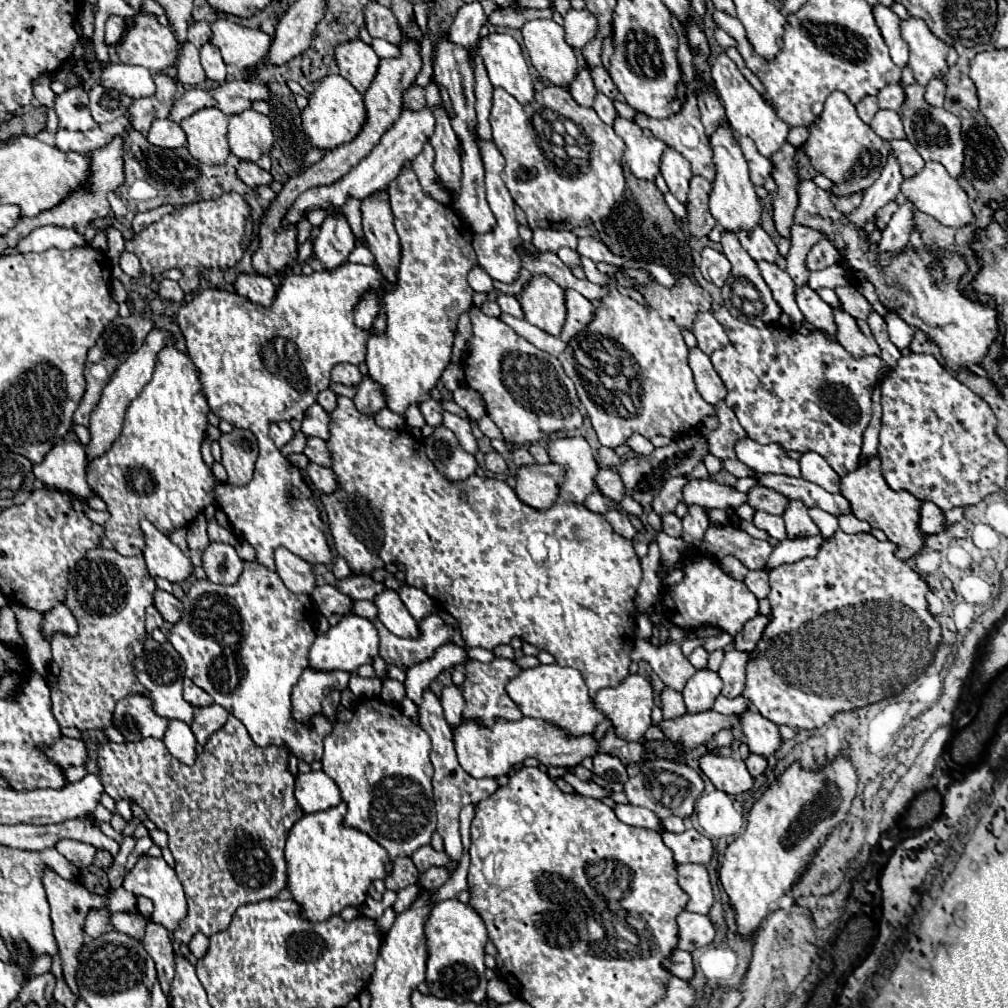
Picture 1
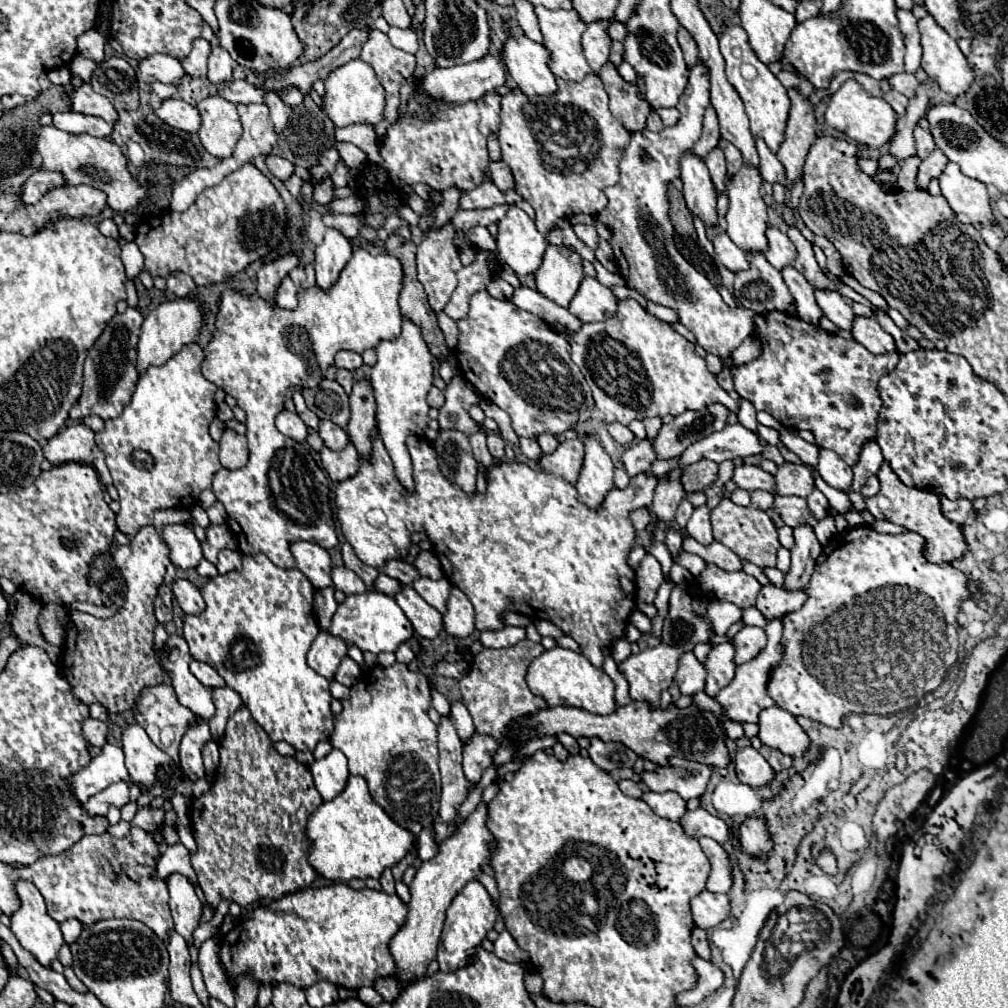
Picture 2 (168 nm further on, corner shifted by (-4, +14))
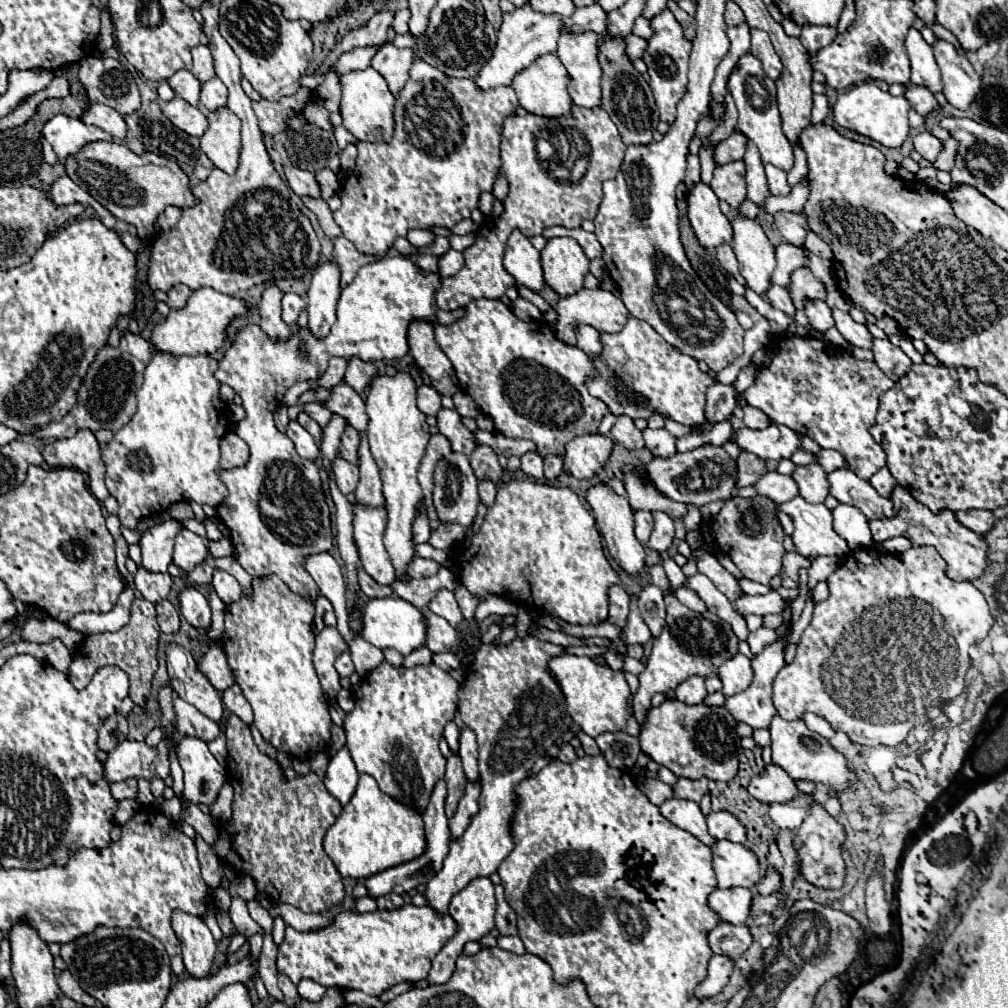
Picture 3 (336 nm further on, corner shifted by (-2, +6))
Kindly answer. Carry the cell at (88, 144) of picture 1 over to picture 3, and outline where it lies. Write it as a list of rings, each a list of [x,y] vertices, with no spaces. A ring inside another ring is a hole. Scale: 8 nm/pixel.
[[[55,115],[43,127],[43,137],[53,145],[59,159],[77,153],[91,141],[111,141],[113,137],[95,125],[85,125],[81,119]]]

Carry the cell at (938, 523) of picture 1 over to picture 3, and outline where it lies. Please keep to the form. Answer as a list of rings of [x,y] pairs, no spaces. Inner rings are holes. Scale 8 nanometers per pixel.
[[[979,509],[957,511],[955,517],[961,525],[965,525],[967,529],[971,529],[975,533],[987,533],[995,523],[995,517],[991,515],[991,511],[979,511]]]

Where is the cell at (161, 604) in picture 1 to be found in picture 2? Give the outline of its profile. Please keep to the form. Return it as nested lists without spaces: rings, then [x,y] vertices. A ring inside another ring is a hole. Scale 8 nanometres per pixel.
[[[177,579],[173,583],[173,593],[175,593],[175,599],[179,603],[179,607],[185,611],[185,613],[201,613],[205,609],[205,601],[201,597],[201,591],[187,579]]]

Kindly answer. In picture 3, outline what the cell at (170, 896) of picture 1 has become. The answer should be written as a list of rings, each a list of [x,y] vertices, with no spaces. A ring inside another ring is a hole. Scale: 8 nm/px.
[[[175,909],[171,923],[173,923],[173,931],[183,947],[185,969],[197,979],[205,977],[211,969],[213,955],[217,949],[209,927],[205,925],[205,921],[201,917],[179,911],[179,909]]]

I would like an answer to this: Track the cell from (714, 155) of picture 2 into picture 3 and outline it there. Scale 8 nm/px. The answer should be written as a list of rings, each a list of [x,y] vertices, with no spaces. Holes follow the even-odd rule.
[[[735,131],[729,139],[721,141],[717,147],[715,147],[715,163],[717,165],[725,165],[725,163],[731,163],[731,161],[739,161],[745,153],[745,143],[747,143],[747,137],[741,135],[739,131]]]

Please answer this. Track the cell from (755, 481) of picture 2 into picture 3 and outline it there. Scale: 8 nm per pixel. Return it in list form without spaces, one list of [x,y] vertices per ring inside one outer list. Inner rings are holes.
[[[775,471],[765,473],[755,485],[755,491],[763,497],[769,497],[773,503],[781,505],[793,497],[797,497],[797,485],[789,475],[779,475]]]

